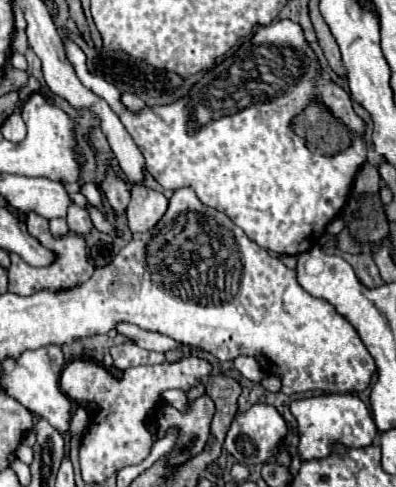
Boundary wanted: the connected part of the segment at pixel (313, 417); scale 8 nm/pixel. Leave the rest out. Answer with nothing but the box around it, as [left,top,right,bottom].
[291,393,377,461]

